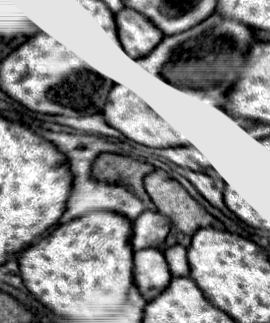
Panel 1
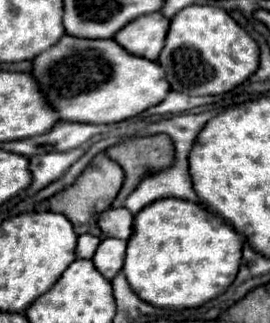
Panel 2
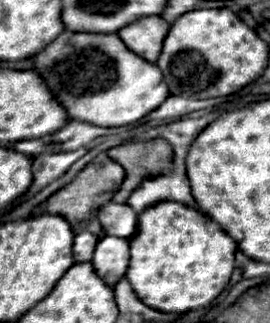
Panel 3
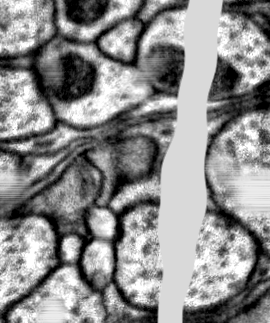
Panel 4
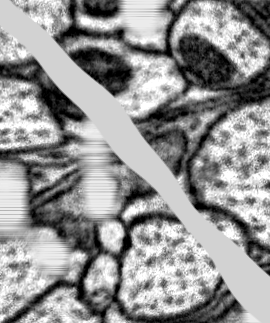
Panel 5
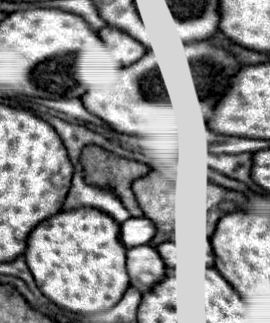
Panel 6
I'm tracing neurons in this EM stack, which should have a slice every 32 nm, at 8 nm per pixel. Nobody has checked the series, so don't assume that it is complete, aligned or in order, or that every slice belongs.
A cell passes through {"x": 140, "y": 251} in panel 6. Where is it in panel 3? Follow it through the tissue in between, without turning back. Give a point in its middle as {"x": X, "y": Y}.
{"x": 111, "y": 262}

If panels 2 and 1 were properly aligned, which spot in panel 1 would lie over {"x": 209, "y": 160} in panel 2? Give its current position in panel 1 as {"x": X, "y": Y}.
{"x": 46, "y": 187}

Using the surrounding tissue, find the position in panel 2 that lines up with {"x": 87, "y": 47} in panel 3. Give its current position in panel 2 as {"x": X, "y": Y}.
{"x": 84, "y": 53}

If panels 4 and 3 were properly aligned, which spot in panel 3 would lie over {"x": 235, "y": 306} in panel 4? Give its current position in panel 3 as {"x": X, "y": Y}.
{"x": 218, "y": 306}

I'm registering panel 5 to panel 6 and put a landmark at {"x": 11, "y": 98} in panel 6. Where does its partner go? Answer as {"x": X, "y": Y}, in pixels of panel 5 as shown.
{"x": 256, "y": 90}

